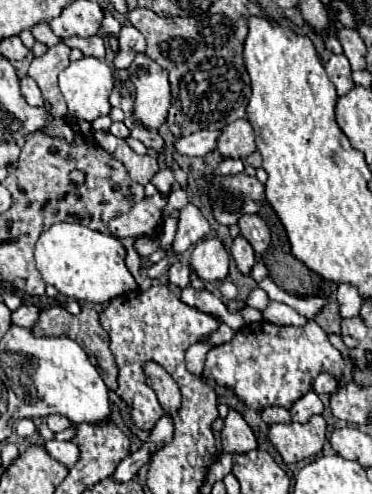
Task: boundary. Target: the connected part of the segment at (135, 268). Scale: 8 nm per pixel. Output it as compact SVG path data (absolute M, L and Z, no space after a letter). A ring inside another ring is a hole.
M121 240L123 242L123 246L127 248L127 258L125 258L125 262L127 262L127 268L129 268L129 272L133 275L136 283L139 280L139 284L147 278L145 276L145 272L141 270L141 258L137 256L137 252L133 250L133 242L135 240Z

